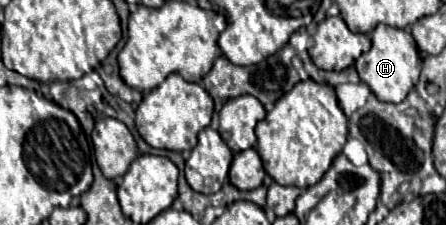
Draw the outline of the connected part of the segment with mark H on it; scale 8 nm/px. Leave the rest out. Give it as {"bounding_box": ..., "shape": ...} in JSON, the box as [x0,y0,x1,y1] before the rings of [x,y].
{"bounding_box":[355,24,421,102],"shape":[[[379,24],[371,32],[371,50],[361,54],[355,62],[355,68],[359,72],[359,78],[369,86],[369,90],[381,100],[381,102],[401,102],[409,90],[417,84],[419,72],[421,72],[421,58],[415,46],[413,36],[407,30],[391,28],[387,24]]]}

